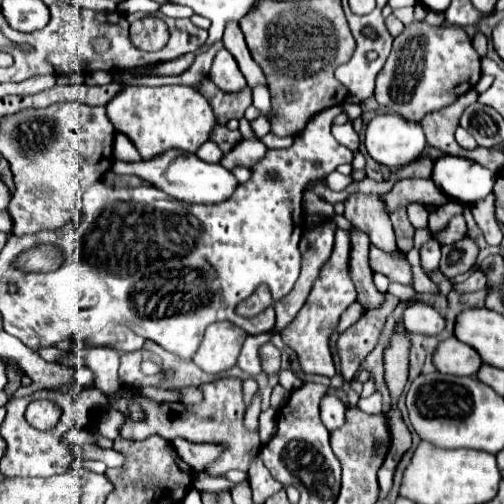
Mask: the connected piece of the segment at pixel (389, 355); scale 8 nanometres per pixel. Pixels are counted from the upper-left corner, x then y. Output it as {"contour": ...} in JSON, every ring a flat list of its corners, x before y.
{"contour":[[403,325,397,327,397,333,391,337,391,345,385,351,385,381,393,399,397,399,407,383,409,367,409,339,403,333]]}

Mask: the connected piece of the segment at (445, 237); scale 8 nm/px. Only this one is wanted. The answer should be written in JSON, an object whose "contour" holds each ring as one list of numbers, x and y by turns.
{"contour":[[455,215,455,217,449,221,447,229,441,233,441,243,451,245,451,243,455,243,457,239,461,239,461,237,465,235,465,231,467,231,465,217,463,217,463,215]]}

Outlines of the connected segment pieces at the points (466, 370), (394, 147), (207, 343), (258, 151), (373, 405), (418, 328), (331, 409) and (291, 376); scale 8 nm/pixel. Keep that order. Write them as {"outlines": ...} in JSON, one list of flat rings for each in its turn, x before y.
{"outlines":[[[455,337,439,343,439,347,433,355,433,363,435,363,437,371,441,371,441,373,467,375,467,377,475,377,475,373,483,365,479,353]],[[377,115,365,131,367,153,387,167,413,163,423,153,425,145,423,127,401,115]],[[221,321,207,327,203,343,195,353,195,365,199,365,205,373,223,373,237,365,241,347,247,335,241,327]],[[243,139,241,143,237,143,237,147,233,147,233,151,229,151,221,159,221,165,229,171,233,171,235,167,251,169,253,163,259,163,267,151,269,149,259,139]],[[373,393,365,399,359,399,357,407,365,413,381,413,383,411,383,405,381,405,381,393]],[[415,301,407,307,403,315,403,325,409,333,437,337,445,329,445,319,431,305]],[[327,395,327,399,321,401,321,421,329,431,337,431,345,423,345,407,333,395]],[[279,369,277,377,279,377,279,383,281,383,285,389,289,389,289,391,293,391,295,387,301,387,301,385,303,385,303,381,301,381,293,371,289,371,289,369]]]}

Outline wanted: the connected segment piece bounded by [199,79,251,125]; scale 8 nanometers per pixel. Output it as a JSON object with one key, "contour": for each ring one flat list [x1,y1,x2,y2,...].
{"contour":[[205,79,201,83,199,91,209,99,219,125,225,125,229,119,241,119,245,109,251,105,251,89,249,87,245,87,239,93,223,93,209,79]]}

